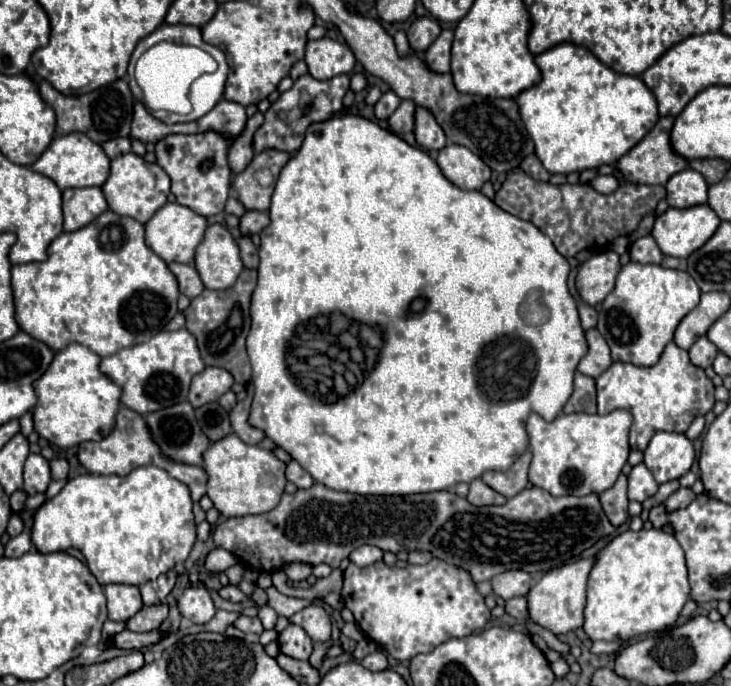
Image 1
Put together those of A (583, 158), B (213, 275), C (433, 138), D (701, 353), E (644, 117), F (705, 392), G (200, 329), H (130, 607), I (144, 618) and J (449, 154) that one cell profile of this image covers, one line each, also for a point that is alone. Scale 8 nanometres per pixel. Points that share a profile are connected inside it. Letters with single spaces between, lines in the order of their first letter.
A E
B
C
D
F
G
H
I
J

